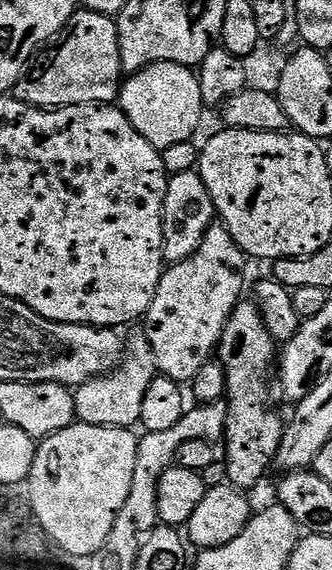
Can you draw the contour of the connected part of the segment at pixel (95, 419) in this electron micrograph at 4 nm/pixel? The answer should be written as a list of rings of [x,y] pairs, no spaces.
[[[142,333],[127,336],[124,339],[124,357],[116,370],[75,388],[77,420],[103,427],[135,428],[142,417],[142,400],[146,397],[146,389],[150,389],[150,381],[154,381],[157,374],[154,353],[147,337]]]

